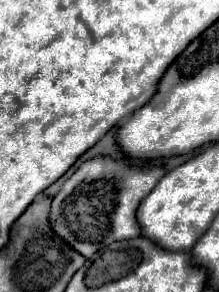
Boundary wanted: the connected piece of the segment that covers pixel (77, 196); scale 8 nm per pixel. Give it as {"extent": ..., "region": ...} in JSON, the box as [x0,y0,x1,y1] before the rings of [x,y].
{"extent":[50,157,164,257],"region":[[[94,157],[82,163],[76,173],[62,185],[50,207],[50,227],[74,251],[92,257],[102,245],[128,241],[140,235],[136,209],[152,187],[162,179],[164,167],[130,167],[110,157]]]}

